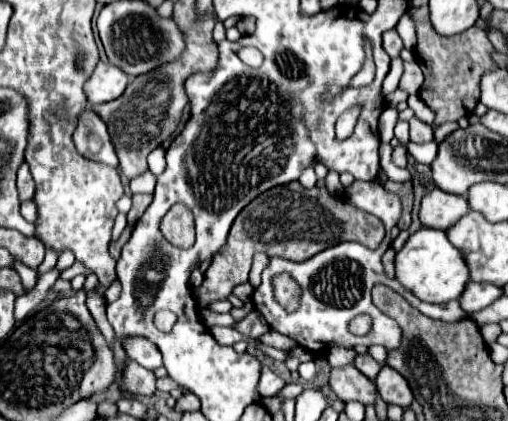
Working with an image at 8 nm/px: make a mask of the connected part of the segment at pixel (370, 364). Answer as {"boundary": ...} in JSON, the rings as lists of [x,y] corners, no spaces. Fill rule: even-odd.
{"boundary":[[[369,352],[357,356],[353,364],[355,364],[355,368],[357,368],[359,372],[363,372],[369,380],[375,380],[375,376],[379,374],[379,370],[383,368],[383,364],[379,364],[379,362],[369,354]]]}

